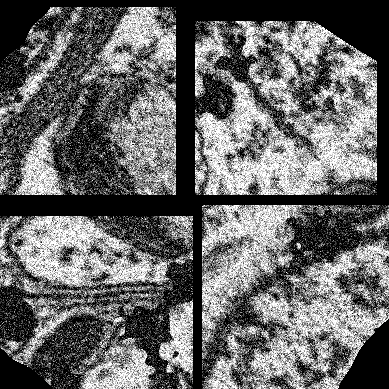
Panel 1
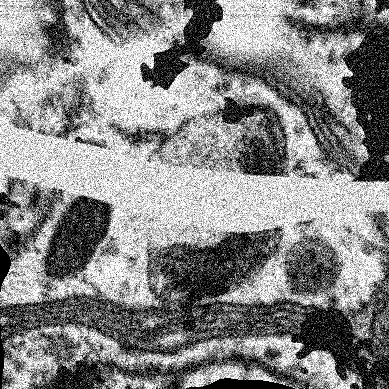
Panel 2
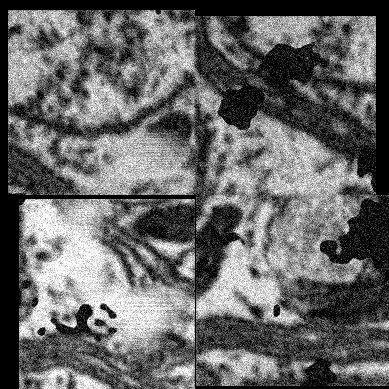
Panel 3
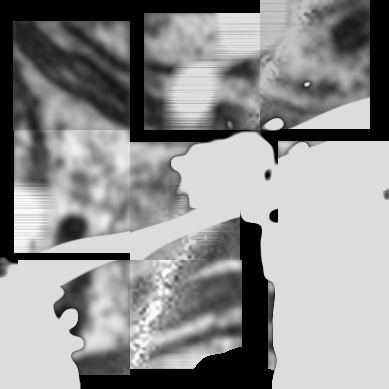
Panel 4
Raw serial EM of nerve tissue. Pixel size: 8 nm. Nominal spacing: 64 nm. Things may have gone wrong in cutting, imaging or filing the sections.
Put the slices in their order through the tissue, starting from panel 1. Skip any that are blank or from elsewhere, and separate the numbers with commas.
1, 4, 3, 2

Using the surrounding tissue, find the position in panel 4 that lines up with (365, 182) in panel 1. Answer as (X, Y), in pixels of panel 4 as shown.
(45, 72)

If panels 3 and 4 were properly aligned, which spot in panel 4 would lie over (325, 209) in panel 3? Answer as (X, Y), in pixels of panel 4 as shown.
(130, 213)

